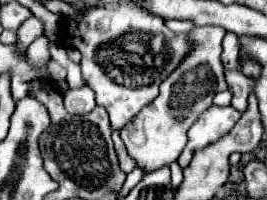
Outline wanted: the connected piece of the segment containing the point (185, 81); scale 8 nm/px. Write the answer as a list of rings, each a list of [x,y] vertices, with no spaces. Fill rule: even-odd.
[[[196,27],[188,33],[194,43],[190,57],[160,85],[160,95],[146,105],[126,127],[122,127],[120,137],[126,145],[128,155],[136,161],[136,165],[144,171],[144,175],[162,169],[178,159],[186,145],[186,131],[192,125],[192,119],[200,117],[206,111],[206,99],[212,99],[216,93],[226,89],[226,81],[222,75],[222,37],[226,29],[222,27]],[[176,113],[184,113],[184,119],[176,119]]]

